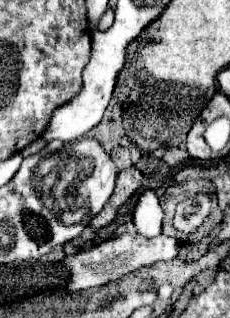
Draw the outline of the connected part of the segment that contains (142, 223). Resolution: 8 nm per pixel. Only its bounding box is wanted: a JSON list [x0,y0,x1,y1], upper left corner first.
[133,190,163,238]

